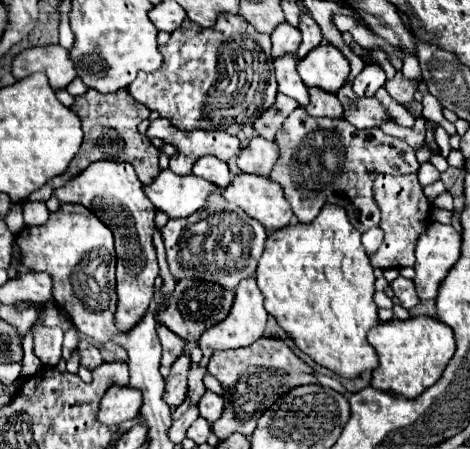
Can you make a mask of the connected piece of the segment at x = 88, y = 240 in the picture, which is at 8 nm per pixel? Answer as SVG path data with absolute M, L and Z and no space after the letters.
M60 204L42 226L26 226L16 242L22 250L22 264L30 270L48 272L52 276L52 296L58 306L70 316L74 326L106 344L114 334L114 310L116 310L116 252L114 236L94 212L80 204Z

